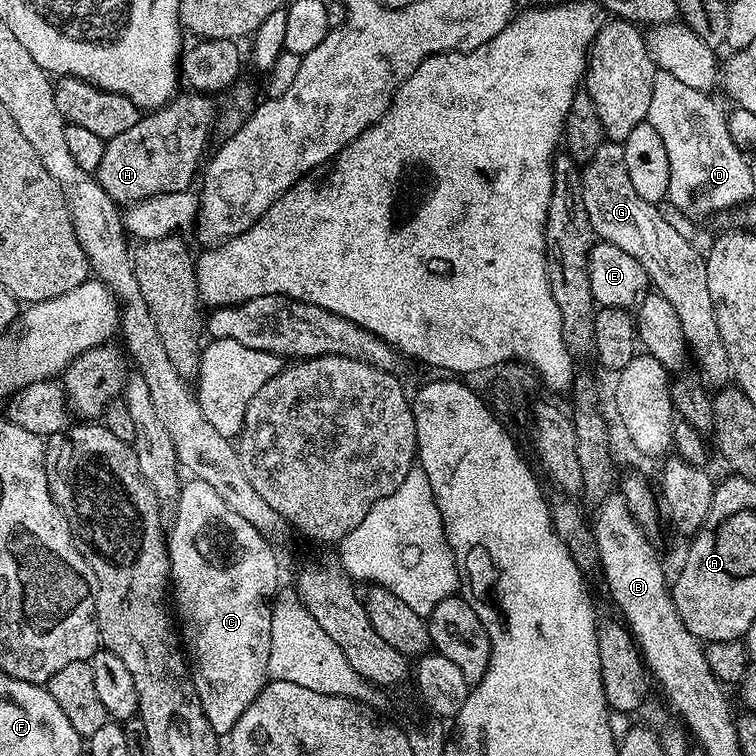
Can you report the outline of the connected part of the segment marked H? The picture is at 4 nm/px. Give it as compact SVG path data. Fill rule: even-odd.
M191 90L185 93L141 115L130 130L107 141L106 154L102 154L102 162L94 175L102 190L106 190L117 205L124 206L133 200L145 200L167 192L187 192L193 187L192 179L195 176L197 179L205 159L208 131L218 124L218 104L211 95Z

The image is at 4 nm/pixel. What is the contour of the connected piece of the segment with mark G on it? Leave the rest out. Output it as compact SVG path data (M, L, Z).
M605 142L600 144L598 150L594 150L594 158L590 158L587 164L583 165L580 177L582 178L582 202L586 202L586 214L590 214L590 226L592 227L593 233L595 233L603 243L618 246L618 250L626 250L626 254L630 254L634 258L638 258L638 262L642 262L642 266L648 274L651 287L655 289L659 295L664 296L666 302L670 302L670 306L674 306L674 311L678 314L678 322L682 322L684 341L687 342L695 360L697 358L700 364L700 370L705 376L703 376L703 379L707 381L709 385L712 383L714 386L713 389L719 390L725 387L725 385L733 379L732 367L730 366L730 358L726 354L726 346L722 346L722 334L718 334L718 318L714 314L714 302L710 298L710 286L706 286L706 259L702 255L702 252L699 252L699 250L695 248L697 245L693 243L693 241L682 238L682 236L662 218L662 215L658 214L656 205L646 202L646 198L640 197L638 190L634 190L634 182L630 182L630 170L626 170L626 154L624 153L623 143Z

